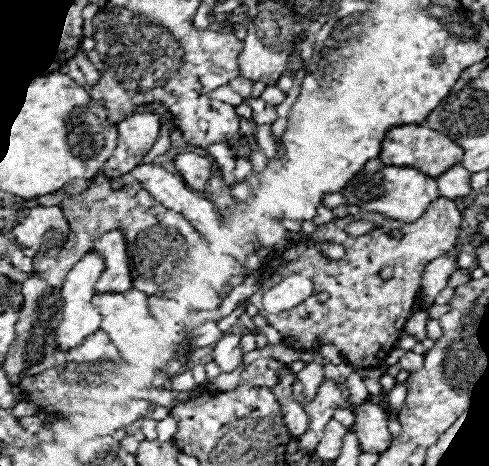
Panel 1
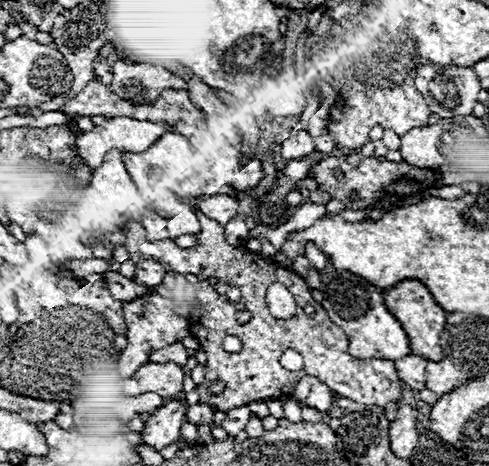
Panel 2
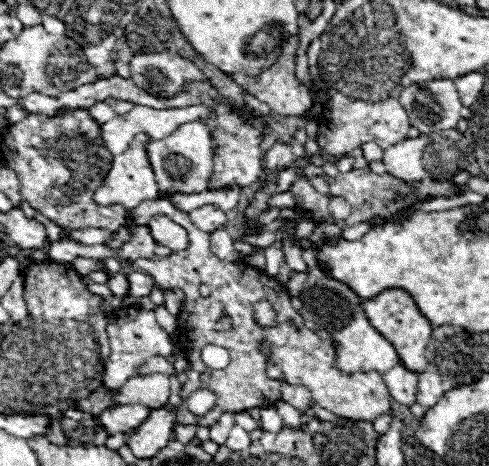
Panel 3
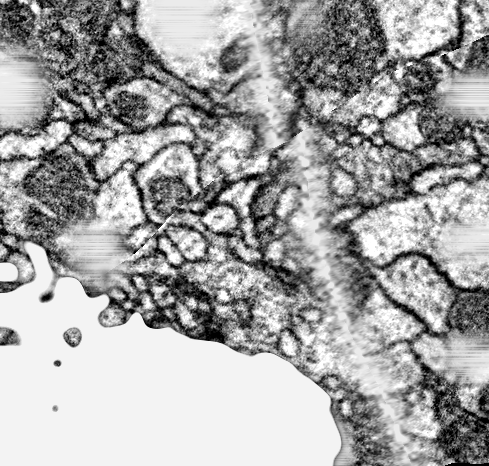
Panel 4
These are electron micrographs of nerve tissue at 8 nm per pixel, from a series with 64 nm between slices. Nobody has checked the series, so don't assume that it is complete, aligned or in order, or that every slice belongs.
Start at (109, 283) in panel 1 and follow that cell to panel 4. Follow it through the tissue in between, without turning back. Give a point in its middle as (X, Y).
(170, 186)

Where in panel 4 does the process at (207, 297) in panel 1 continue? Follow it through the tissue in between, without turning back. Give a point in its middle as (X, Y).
(192, 244)

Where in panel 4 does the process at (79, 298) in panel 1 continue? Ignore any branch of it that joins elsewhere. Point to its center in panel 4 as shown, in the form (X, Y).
(140, 147)

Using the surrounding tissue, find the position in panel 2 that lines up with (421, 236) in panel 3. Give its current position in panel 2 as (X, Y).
(437, 224)

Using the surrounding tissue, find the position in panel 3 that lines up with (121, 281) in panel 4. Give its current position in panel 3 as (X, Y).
(103, 265)

